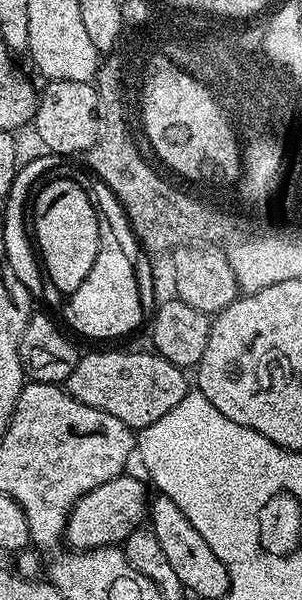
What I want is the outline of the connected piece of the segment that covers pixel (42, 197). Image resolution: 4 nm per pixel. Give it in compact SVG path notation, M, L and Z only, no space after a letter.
M56 177L49 179L54 181L46 180L36 190L31 205L31 237L48 284L52 288L54 285L62 295L68 295L83 283L83 279L87 279L87 271L91 271L91 263L95 263L101 220L86 186L77 179L68 181L65 177Z

